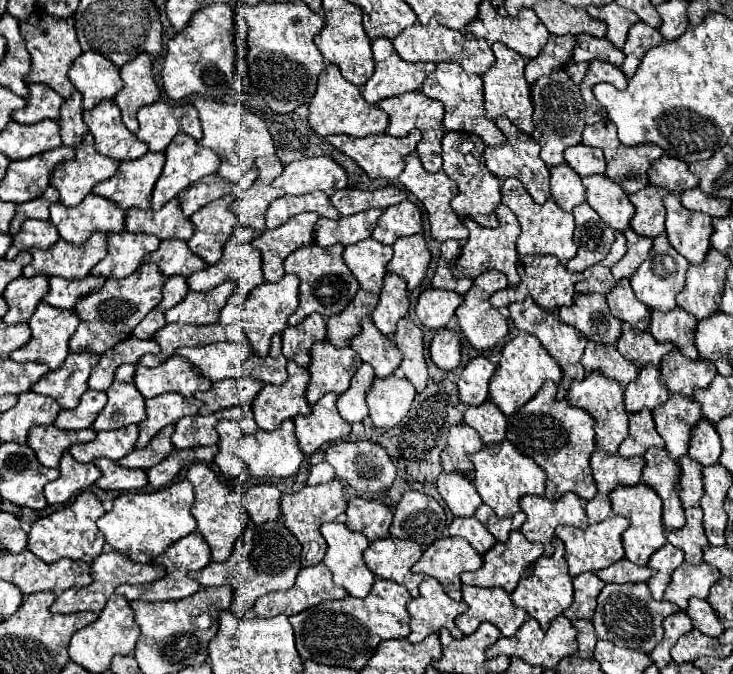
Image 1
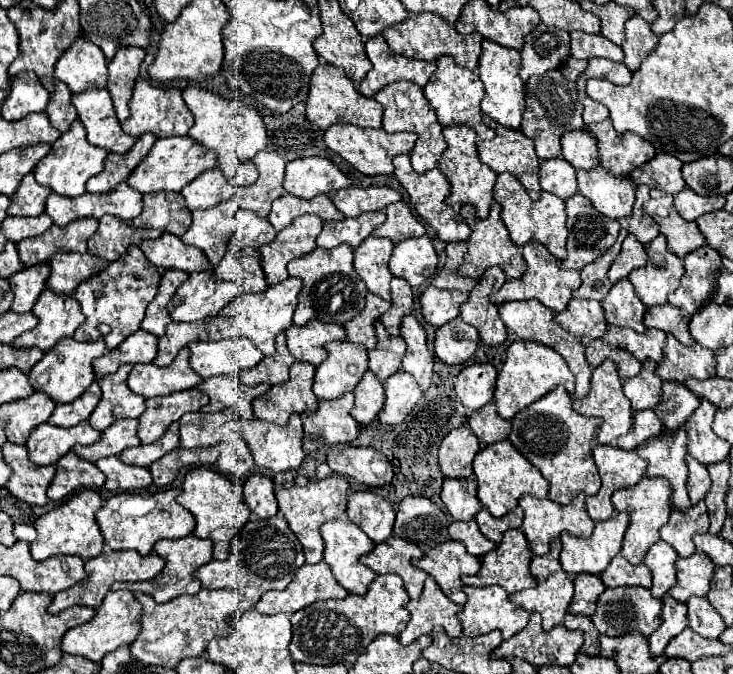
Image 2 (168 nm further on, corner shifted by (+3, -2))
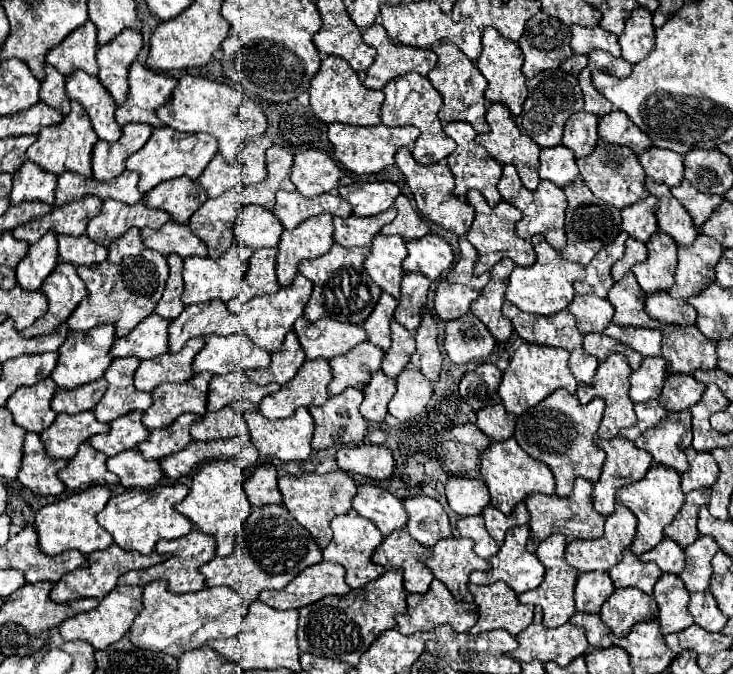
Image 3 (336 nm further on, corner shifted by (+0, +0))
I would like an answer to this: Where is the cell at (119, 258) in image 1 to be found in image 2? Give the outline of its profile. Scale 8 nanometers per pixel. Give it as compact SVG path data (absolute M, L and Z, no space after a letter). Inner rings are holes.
M112 216L100 218L96 234L88 240L88 252L104 258L106 262L116 262L128 254L132 246L140 246L144 240L160 238L160 230L140 230L132 228L130 222L122 222Z

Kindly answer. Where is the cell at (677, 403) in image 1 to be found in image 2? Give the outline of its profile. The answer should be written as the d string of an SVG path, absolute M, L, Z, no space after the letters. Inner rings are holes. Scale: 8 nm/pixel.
M664 382L662 388L662 402L654 408L654 412L660 418L664 430L676 434L676 430L680 430L700 406L700 400L680 382Z

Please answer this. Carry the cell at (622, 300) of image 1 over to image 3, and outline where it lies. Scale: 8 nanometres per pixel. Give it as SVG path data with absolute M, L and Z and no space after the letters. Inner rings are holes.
M627 272L619 282L609 290L607 300L613 304L615 314L613 322L621 326L643 326L643 328L661 328L661 324L645 314L645 294L639 288L633 272Z

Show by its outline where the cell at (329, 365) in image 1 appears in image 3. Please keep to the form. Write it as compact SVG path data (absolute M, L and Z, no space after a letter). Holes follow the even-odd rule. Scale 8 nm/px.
M361 342L347 354L331 358L329 364L333 368L333 380L329 384L329 392L343 394L347 388L363 390L369 384L371 374L381 368L381 360L383 350L371 342Z

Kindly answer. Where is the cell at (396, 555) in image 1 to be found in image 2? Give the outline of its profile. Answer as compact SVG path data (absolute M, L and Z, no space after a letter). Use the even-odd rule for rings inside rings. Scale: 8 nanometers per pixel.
M392 536L362 556L362 562L368 564L368 568L372 568L376 574L398 574L404 580L404 588L410 598L418 598L422 594L422 584L428 578L424 570L418 570L410 564L410 560L418 555L423 555L420 548Z

